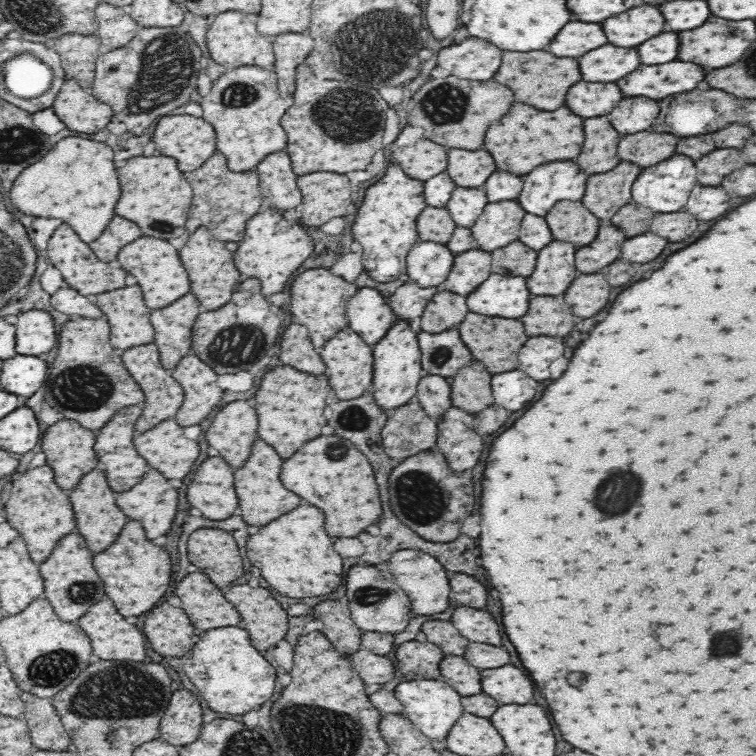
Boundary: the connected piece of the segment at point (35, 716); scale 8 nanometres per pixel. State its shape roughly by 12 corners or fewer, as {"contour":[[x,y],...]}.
{"contour":[[24,691],[22,718],[35,748],[71,749],[51,698]]}

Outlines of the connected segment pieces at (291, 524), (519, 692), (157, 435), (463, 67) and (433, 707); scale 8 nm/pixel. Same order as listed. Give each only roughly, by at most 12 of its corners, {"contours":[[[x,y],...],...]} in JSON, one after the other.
{"contours":[[[298,506],[248,538],[290,598],[324,596],[344,566],[324,514]],[[514,666],[481,670],[483,692],[526,704],[532,680]],[[174,420],[134,438],[148,464],[168,480],[188,476],[198,444]],[[482,38],[442,48],[438,66],[490,80],[502,50]],[[408,679],[393,690],[422,734],[444,740],[465,712],[440,679]]]}

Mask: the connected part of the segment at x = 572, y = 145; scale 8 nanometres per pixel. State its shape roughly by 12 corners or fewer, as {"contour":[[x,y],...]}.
{"contour":[[514,104],[484,138],[500,170],[572,160],[580,116]]}

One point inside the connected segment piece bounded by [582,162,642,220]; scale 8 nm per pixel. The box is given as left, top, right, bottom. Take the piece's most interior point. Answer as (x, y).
(612, 188)

